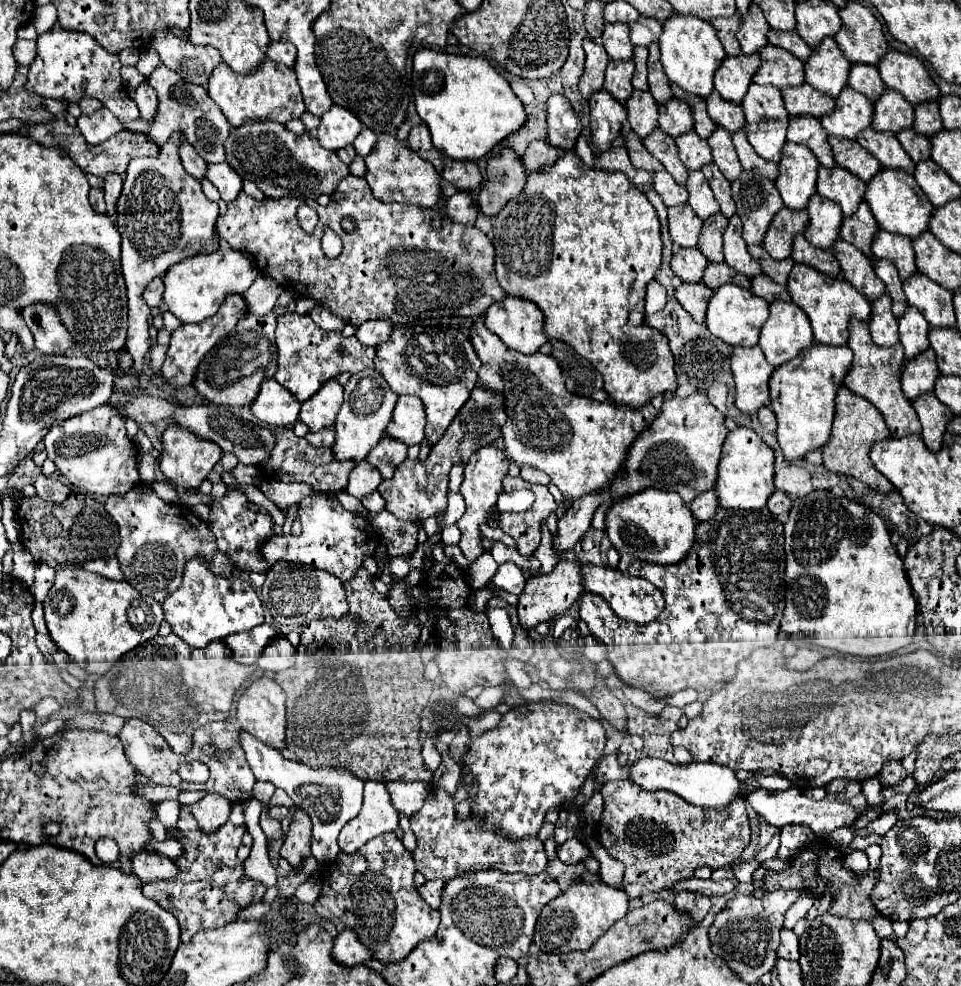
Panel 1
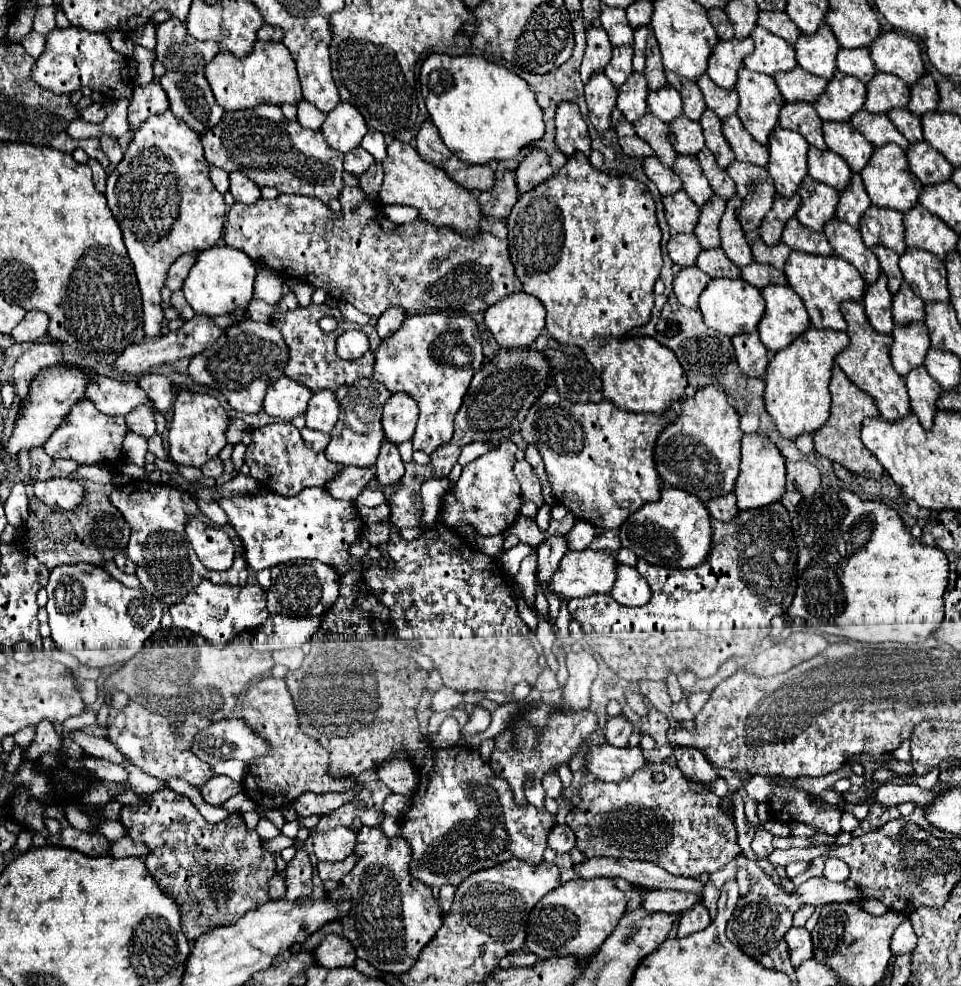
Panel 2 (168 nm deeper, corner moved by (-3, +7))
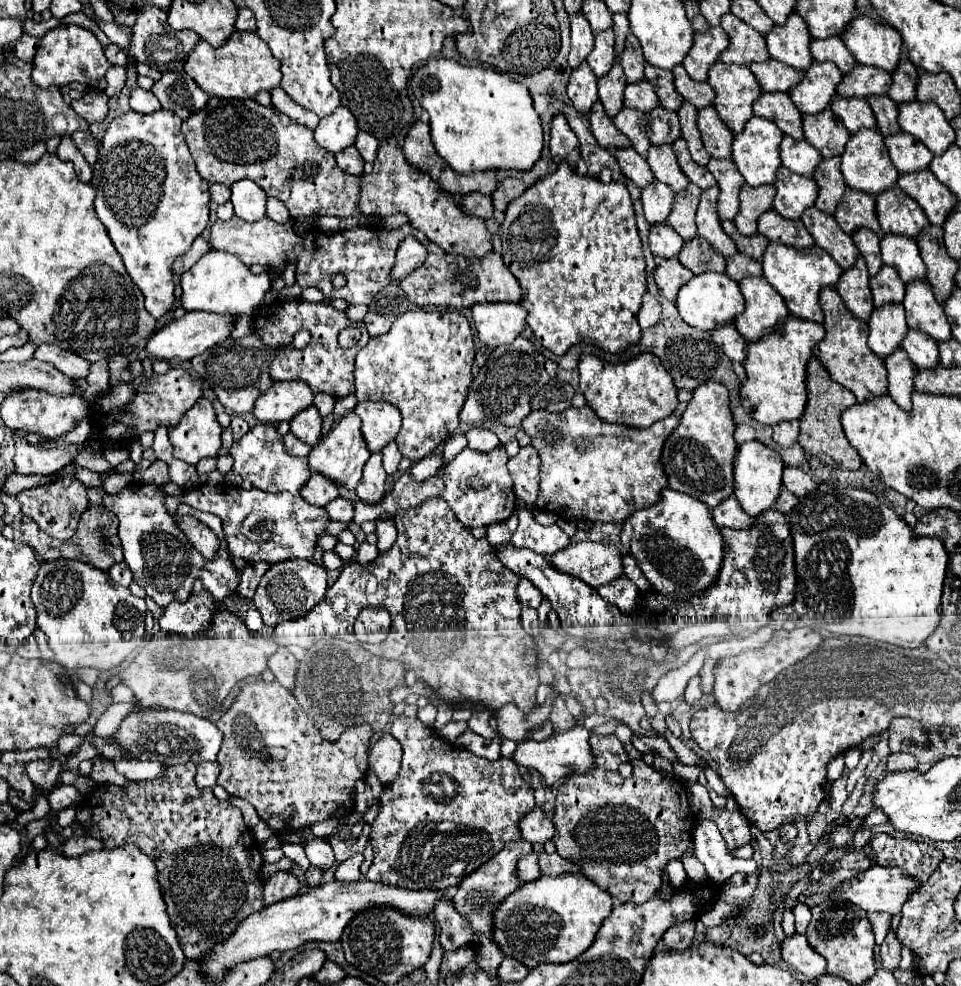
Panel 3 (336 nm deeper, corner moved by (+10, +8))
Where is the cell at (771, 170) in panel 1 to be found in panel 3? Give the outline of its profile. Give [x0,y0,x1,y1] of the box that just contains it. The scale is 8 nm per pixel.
[698,105,734,159]

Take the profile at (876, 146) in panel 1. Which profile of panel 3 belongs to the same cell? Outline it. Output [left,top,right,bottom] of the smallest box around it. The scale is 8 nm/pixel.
[830,97,878,133]

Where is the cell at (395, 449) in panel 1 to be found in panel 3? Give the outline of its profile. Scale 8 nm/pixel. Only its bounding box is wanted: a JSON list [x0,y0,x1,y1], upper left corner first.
[356,453,386,503]

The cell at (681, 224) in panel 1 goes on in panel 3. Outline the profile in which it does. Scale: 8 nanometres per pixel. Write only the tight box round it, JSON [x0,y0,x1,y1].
[642,181,674,225]

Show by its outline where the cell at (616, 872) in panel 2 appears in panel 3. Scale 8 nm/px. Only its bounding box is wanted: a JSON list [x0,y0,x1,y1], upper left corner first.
[540,853,580,875]

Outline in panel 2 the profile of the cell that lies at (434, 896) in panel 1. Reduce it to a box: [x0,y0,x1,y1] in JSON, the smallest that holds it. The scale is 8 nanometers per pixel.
[441,884,455,912]

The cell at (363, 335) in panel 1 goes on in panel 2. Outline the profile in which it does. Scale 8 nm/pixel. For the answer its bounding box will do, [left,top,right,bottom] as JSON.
[377,308,407,340]

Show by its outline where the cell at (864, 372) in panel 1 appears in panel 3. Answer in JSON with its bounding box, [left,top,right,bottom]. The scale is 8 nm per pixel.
[814,287,888,403]

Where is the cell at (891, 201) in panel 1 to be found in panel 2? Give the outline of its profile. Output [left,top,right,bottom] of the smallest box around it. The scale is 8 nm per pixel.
[861,144,921,212]

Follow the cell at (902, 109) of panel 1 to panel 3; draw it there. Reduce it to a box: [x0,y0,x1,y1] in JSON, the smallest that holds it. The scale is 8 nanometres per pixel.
[838,65,892,99]

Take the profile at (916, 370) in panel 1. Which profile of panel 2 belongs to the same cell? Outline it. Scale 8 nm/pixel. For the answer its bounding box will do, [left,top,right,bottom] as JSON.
[891,322,931,376]

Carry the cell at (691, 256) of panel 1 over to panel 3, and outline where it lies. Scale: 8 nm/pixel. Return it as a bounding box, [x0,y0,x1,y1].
[648,223,684,259]

